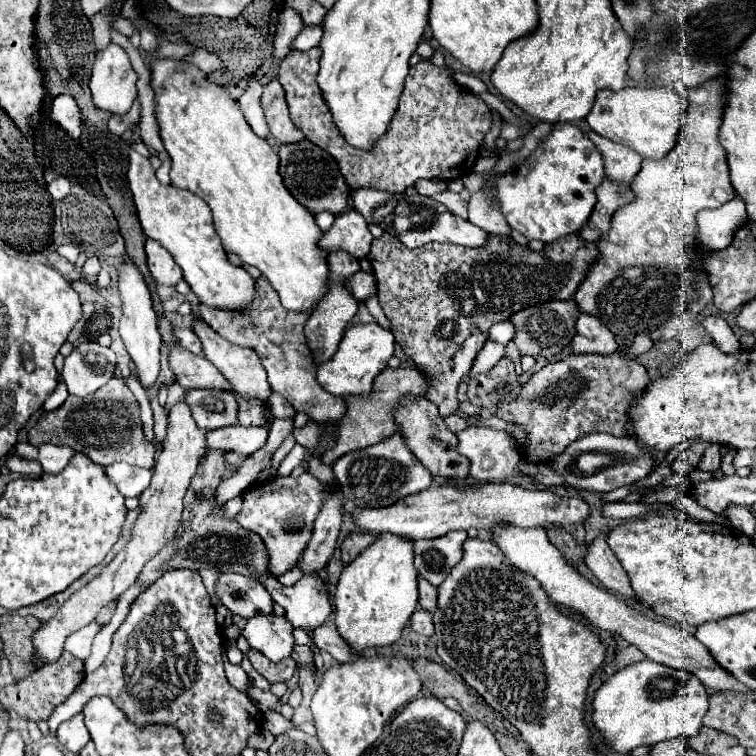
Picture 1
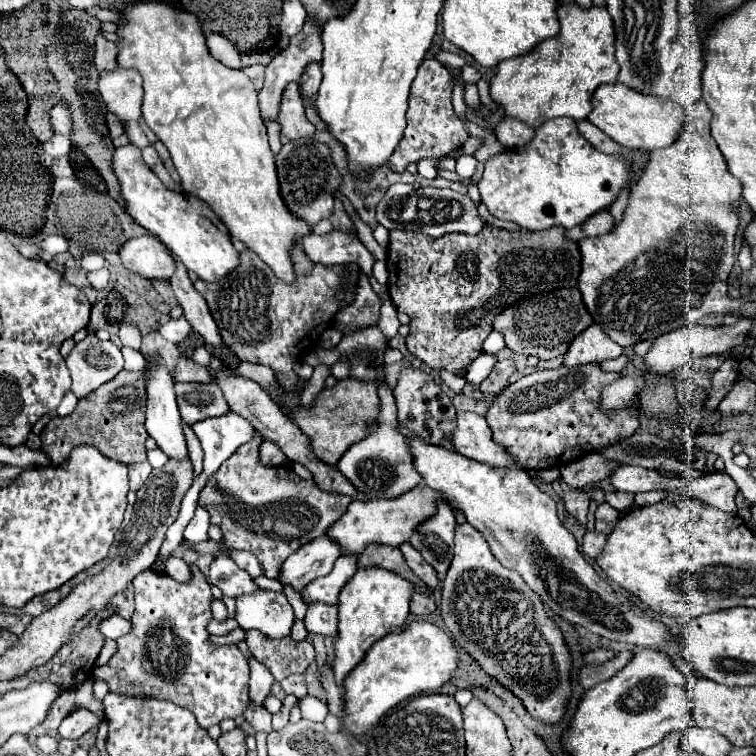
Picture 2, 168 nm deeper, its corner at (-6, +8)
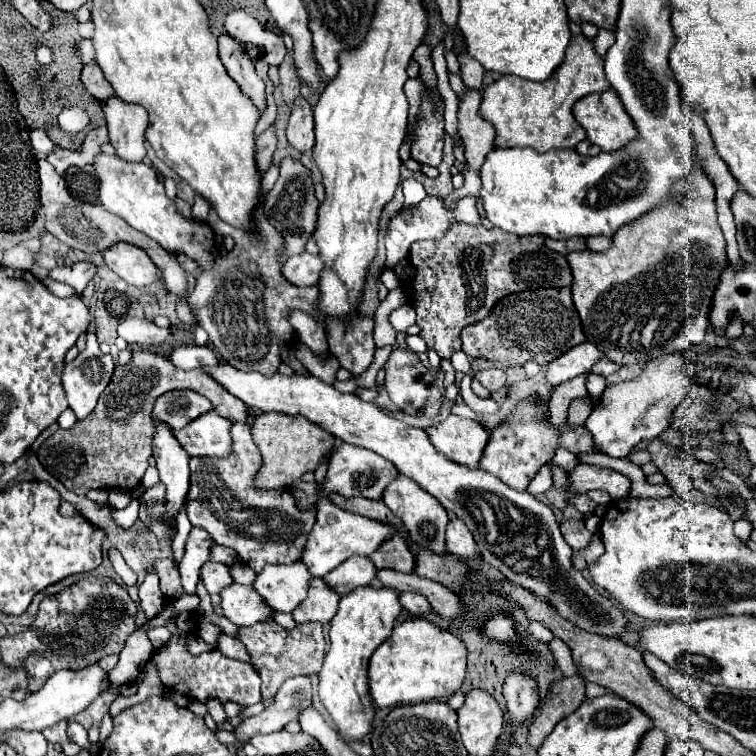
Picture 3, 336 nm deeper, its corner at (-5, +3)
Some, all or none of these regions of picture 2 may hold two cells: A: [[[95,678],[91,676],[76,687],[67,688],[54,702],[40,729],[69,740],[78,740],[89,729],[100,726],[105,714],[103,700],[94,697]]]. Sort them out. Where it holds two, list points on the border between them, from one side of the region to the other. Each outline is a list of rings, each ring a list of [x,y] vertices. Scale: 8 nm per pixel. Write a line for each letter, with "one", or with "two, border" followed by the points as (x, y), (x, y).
A: two, border (102, 717), (87, 708), (77, 707), (59, 723), (56, 733)

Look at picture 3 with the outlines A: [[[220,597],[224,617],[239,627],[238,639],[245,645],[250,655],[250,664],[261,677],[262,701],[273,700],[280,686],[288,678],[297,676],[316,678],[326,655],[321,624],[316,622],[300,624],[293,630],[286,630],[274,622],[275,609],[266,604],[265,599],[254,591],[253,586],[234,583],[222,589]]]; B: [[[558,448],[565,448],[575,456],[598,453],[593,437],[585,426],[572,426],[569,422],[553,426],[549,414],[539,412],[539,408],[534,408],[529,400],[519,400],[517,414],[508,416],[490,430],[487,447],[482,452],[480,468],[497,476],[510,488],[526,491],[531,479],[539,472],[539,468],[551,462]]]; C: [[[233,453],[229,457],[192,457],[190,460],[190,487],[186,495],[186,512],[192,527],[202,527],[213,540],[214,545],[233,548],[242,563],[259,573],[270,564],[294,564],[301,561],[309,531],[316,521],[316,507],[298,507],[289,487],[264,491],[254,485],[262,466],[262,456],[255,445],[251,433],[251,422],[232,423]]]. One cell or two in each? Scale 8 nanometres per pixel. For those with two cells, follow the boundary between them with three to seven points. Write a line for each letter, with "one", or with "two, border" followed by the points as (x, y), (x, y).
A: two, border (273, 621), (260, 620), (252, 625), (239, 628)
B: one
C: one

